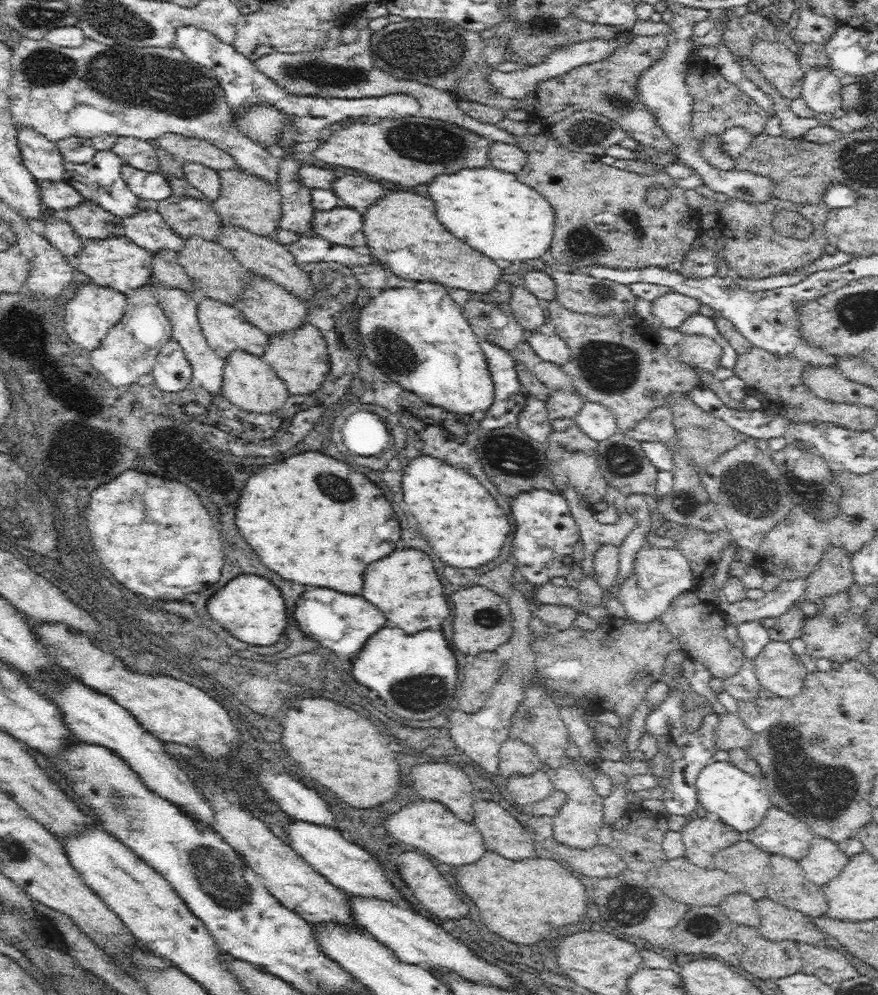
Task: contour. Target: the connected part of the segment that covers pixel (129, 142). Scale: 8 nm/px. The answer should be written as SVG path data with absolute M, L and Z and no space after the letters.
M118 136L111 151L117 154L123 163L142 171L159 172L157 154L146 139L130 136Z

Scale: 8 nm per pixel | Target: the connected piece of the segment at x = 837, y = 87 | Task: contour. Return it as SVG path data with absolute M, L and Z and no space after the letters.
M828 65L807 67L803 80L802 98L818 113L833 113L841 106L841 75Z

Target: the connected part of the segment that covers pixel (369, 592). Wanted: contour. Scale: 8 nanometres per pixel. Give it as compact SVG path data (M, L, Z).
M416 548L394 550L382 560L370 564L362 574L362 596L376 604L392 626L398 626L404 632L418 632L422 628L436 626L448 614L442 598L442 586L432 570L432 562Z

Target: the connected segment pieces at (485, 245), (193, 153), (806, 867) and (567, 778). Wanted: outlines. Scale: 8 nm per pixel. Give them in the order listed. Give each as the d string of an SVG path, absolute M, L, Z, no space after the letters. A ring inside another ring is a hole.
M491 165L482 168L462 168L458 172L444 172L426 182L430 200L434 202L434 216L440 226L466 242L474 250L486 254L488 258L521 262L524 258L540 256L553 238L553 212L548 201L533 188L518 182L514 173L500 171Z
M169 133L157 141L162 148L170 154L178 155L183 161L202 163L216 172L236 166L235 160L228 153L204 139Z
M814 836L809 851L797 861L809 880L824 887L842 873L848 859L837 843L826 837Z
M567 757L566 762L560 768L552 769L543 765L541 768L546 771L555 788L564 791L568 797L566 804L562 806L562 810L559 810L553 816L552 834L555 842L586 849L597 844L597 834L603 826L603 798L596 794L590 780L578 772L574 765L574 762Z

